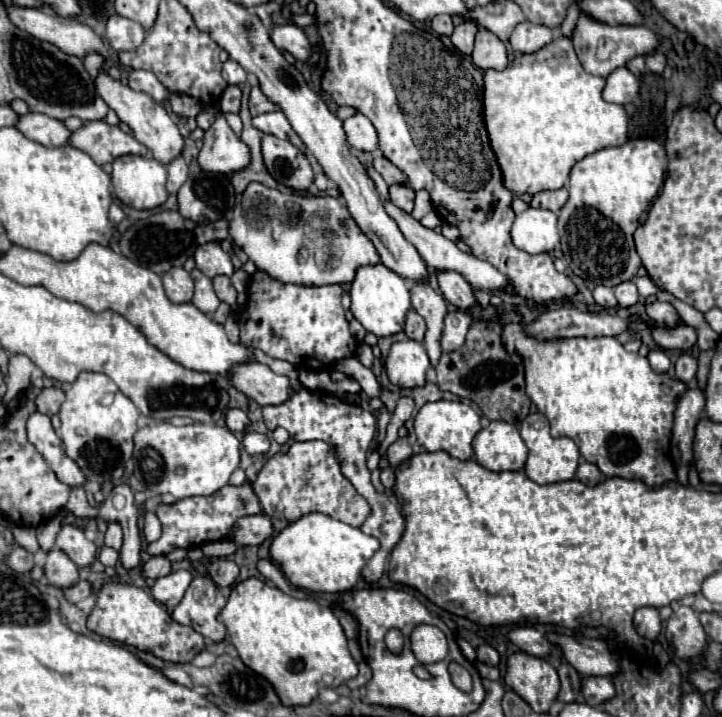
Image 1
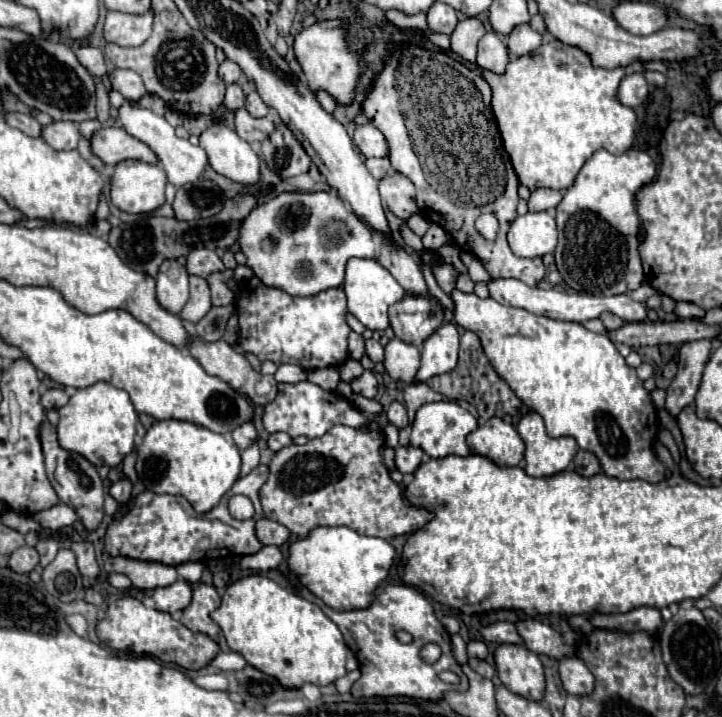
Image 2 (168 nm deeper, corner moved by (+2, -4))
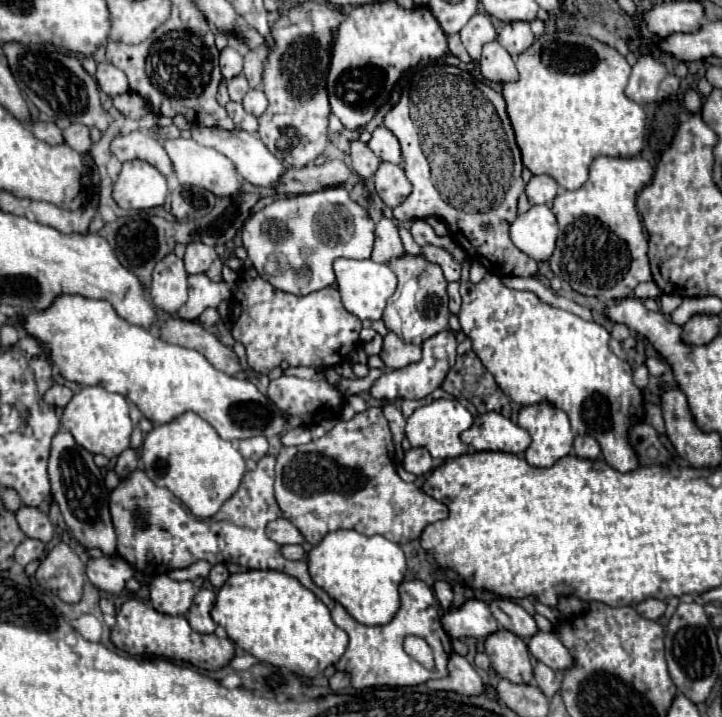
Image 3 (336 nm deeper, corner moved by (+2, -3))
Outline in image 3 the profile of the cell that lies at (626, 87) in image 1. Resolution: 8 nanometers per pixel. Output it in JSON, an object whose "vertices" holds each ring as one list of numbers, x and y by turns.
{"vertices":[[643,52,633,66,629,84,625,88,625,96,637,104,651,104,657,100,659,82,667,76,665,66,655,60,649,52]]}

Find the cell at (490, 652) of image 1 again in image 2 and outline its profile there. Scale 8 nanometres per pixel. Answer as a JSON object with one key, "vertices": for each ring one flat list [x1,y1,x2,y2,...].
{"vertices":[[471,641,467,643,467,655,469,657,477,657,477,659,485,659,487,657,487,645,483,641]]}

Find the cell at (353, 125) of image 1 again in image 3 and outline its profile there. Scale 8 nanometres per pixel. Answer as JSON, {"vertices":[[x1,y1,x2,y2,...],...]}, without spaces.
{"vertices":[[383,126,375,128,371,134,371,140,367,142,367,146,381,158,393,164,401,164,401,148,397,138]]}

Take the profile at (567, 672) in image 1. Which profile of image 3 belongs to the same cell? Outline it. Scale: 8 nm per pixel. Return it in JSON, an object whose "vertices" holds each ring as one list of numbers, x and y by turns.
{"vertices":[[537,664,535,666,535,684,537,684,537,688,551,700,555,694,557,694,557,690,559,690,559,682,557,682,557,674,549,668,549,666,545,666,545,664]]}

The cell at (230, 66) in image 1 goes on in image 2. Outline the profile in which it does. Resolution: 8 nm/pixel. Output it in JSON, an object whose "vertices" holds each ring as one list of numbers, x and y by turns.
{"vertices":[[225,59,223,63,221,63,221,67,219,67,219,77,227,83,227,85,231,85,231,83,237,83,239,81,239,77,241,77,241,67,237,65,237,63,231,63,229,59]]}

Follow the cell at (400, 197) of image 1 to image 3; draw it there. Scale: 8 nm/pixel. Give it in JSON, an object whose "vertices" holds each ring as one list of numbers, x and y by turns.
{"vertices":[[381,162,379,170,375,172,375,190,389,208,399,206,411,194,411,188,413,186,405,178,401,166,391,162]]}

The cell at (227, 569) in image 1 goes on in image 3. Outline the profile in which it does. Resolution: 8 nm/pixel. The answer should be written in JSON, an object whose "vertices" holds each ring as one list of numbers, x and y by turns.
{"vertices":[[215,564,209,572,209,582,215,586,215,588,221,588,229,578,229,572,225,568,225,564]]}

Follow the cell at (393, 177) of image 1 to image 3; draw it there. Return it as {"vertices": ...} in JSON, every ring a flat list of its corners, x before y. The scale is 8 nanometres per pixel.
{"vertices":[[361,140,351,144,351,166,361,178,373,178,379,164,381,160]]}

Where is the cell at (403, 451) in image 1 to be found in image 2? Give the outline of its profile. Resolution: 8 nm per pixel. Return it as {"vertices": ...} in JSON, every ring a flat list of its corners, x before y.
{"vertices":[[397,447,395,449,395,465,403,475,411,475,423,461,423,449,417,447]]}

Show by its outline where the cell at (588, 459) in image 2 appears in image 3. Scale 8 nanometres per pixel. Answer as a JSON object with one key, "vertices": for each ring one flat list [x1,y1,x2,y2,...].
{"vertices":[[575,436,573,452,577,458,583,458,583,460,597,460,601,454,599,444,591,436]]}

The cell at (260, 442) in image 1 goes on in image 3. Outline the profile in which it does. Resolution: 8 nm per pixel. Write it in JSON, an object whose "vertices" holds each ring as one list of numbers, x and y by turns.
{"vertices":[[305,426,287,430,287,432,281,436,283,446,299,446,299,444,307,444,309,440,311,440,311,434,309,434,309,428,305,428]]}

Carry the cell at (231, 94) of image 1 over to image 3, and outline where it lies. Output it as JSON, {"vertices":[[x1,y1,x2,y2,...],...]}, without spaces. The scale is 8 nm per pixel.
{"vertices":[[239,74,239,76,235,76,233,80,229,80,227,90,229,90,229,96,231,96,231,100,233,100,233,102,241,102,241,100,243,100,243,96,247,94,247,90,249,90,245,76,243,76,243,74]]}

